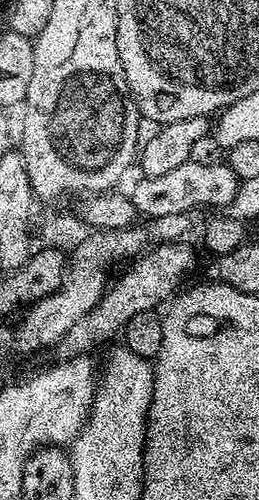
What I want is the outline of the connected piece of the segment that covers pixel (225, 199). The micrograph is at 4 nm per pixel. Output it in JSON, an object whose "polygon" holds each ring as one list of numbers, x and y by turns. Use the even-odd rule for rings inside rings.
{"polygon":[[191,161,181,164,181,168,173,168,173,172,165,172,165,176,156,178,140,177,140,182,129,191,131,203,136,211,148,219,174,214,191,214,202,206,230,207,235,194,239,190,240,179,236,178,225,164,193,164]]}

